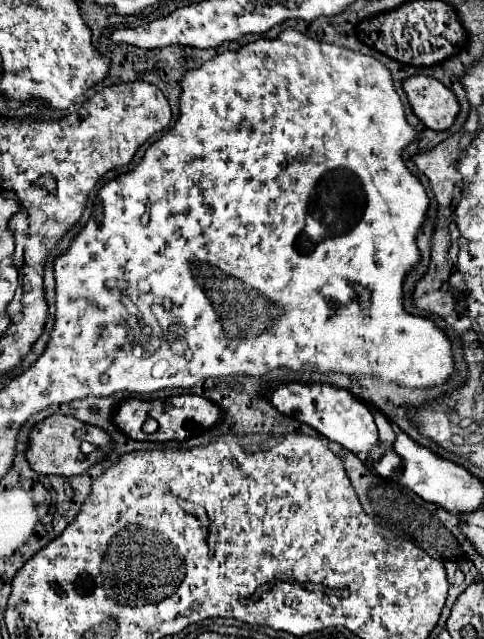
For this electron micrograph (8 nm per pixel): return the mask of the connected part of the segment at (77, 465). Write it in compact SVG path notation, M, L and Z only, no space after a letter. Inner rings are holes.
M51 415L45 421L41 421L39 425L35 425L33 433L29 435L29 449L27 449L27 461L31 465L33 471L43 471L45 475L63 475L63 477L73 477L73 475L83 475L91 465L93 459L83 455L79 445L83 441L93 443L95 447L99 447L101 455L109 453L113 447L111 437L107 437L107 433L103 433L103 429L95 427L95 425L87 425L77 421L75 417L65 417L65 415Z

